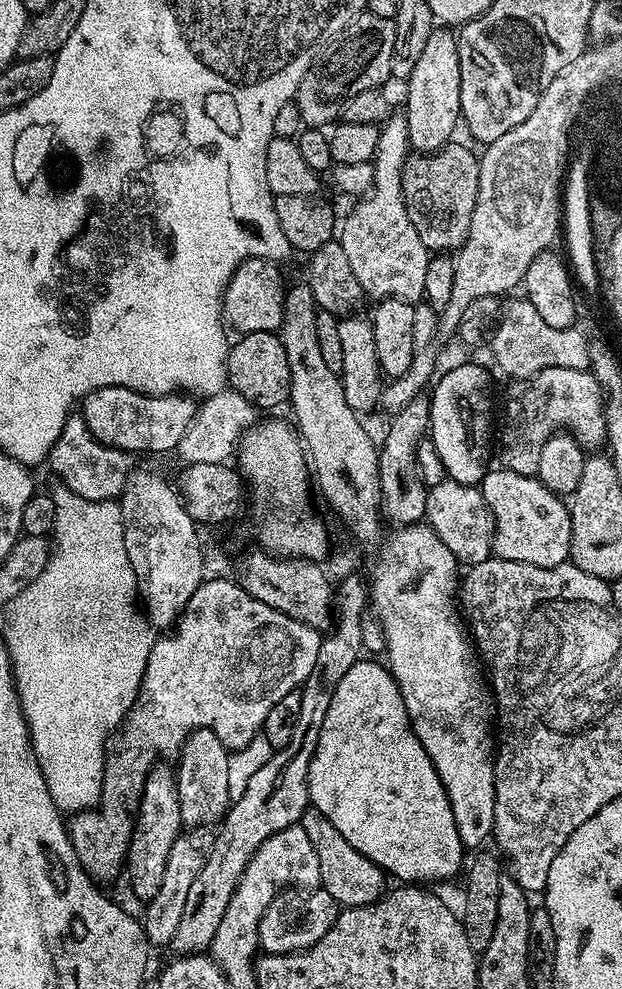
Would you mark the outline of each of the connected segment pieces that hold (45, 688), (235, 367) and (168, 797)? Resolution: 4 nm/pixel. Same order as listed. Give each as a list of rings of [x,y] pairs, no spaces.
[[[69,491],[68,508],[61,507],[56,513],[56,526],[54,529],[54,547],[52,555],[48,558],[46,570],[18,598],[8,601],[4,612],[4,636],[2,643],[8,648],[12,659],[12,675],[16,678],[16,689],[20,695],[20,705],[24,716],[28,719],[28,732],[32,735],[32,749],[44,771],[46,790],[50,790],[50,798],[54,798],[54,806],[61,813],[75,814],[86,812],[96,807],[100,802],[102,786],[104,785],[104,762],[106,749],[113,739],[114,733],[124,723],[124,718],[136,701],[140,692],[140,683],[146,674],[146,664],[150,658],[150,650],[158,639],[140,599],[140,587],[134,574],[134,566],[130,566],[130,557],[126,554],[126,538],[122,526],[122,510],[116,500],[87,500],[78,494]]]
[[[245,332],[240,340],[228,349],[228,388],[242,394],[257,410],[276,408],[279,404],[287,405],[292,395],[290,386],[290,362],[286,362],[286,350],[276,332]]]
[[[157,763],[144,783],[144,794],[132,825],[132,837],[126,861],[128,884],[141,902],[152,900],[154,894],[158,894],[166,871],[166,858],[170,858],[170,849],[174,847],[176,839],[182,835],[183,828],[180,799],[176,793],[175,771],[167,763]]]

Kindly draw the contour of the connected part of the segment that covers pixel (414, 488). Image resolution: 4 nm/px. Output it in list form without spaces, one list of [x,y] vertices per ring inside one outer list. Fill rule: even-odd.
[[[417,398],[409,402],[400,412],[391,417],[388,437],[379,445],[380,497],[382,512],[392,526],[418,524],[425,519],[429,486],[424,482],[416,458],[419,444],[429,435],[429,401]]]

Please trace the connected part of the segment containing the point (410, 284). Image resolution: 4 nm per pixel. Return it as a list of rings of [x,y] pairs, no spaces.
[[[403,114],[389,115],[388,119],[380,125],[380,137],[378,138],[378,150],[376,159],[371,161],[374,170],[372,179],[372,190],[363,197],[352,208],[352,213],[348,216],[348,221],[343,221],[342,243],[346,250],[346,258],[350,258],[350,267],[354,269],[354,278],[362,286],[362,290],[369,297],[376,296],[380,300],[407,300],[416,302],[424,296],[426,286],[426,270],[430,259],[430,251],[422,244],[422,240],[415,230],[414,223],[407,213],[407,204],[404,201],[402,176],[403,166],[410,155],[410,145],[408,143],[408,126]]]

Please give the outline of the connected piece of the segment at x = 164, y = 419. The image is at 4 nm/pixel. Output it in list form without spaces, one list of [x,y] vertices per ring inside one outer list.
[[[123,384],[106,386],[94,390],[82,401],[82,415],[90,434],[98,442],[123,452],[139,454],[139,452],[175,453],[178,442],[182,442],[182,434],[190,430],[190,422],[194,418],[198,404],[187,394],[171,396],[147,396],[141,392],[130,390]]]

